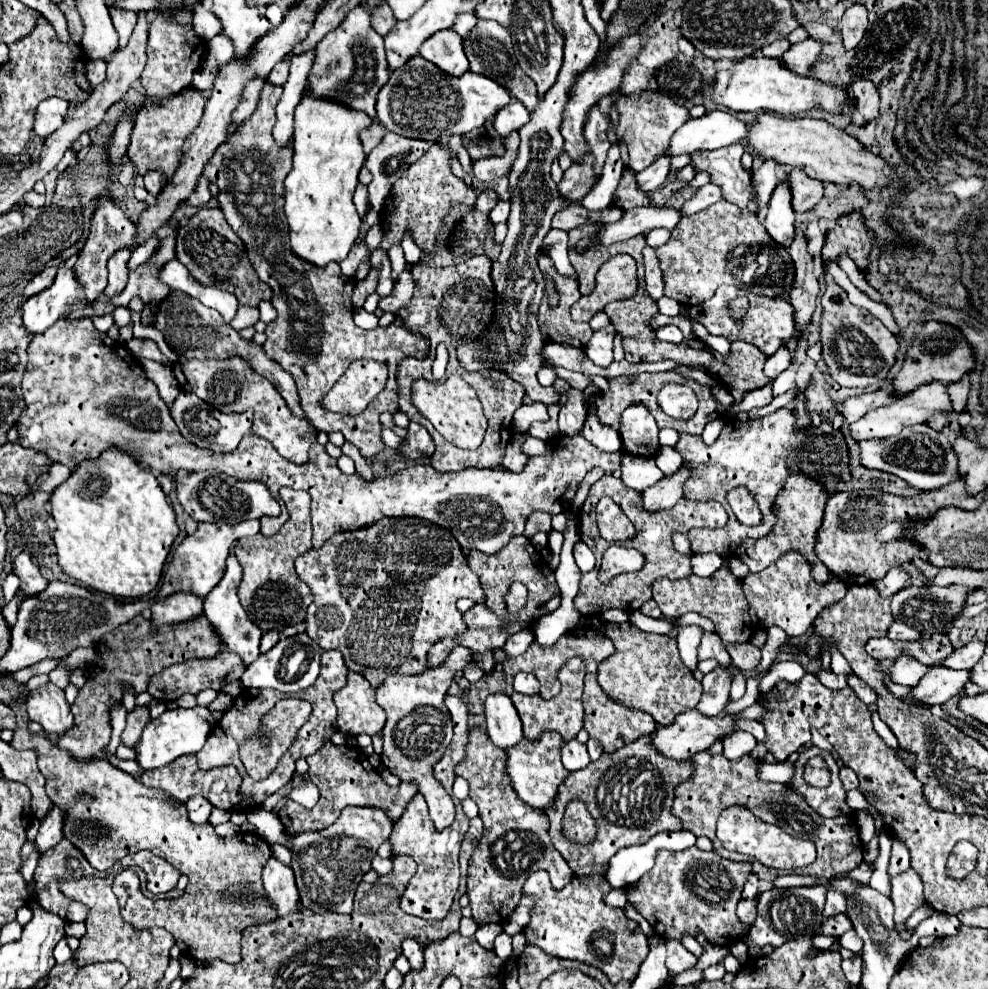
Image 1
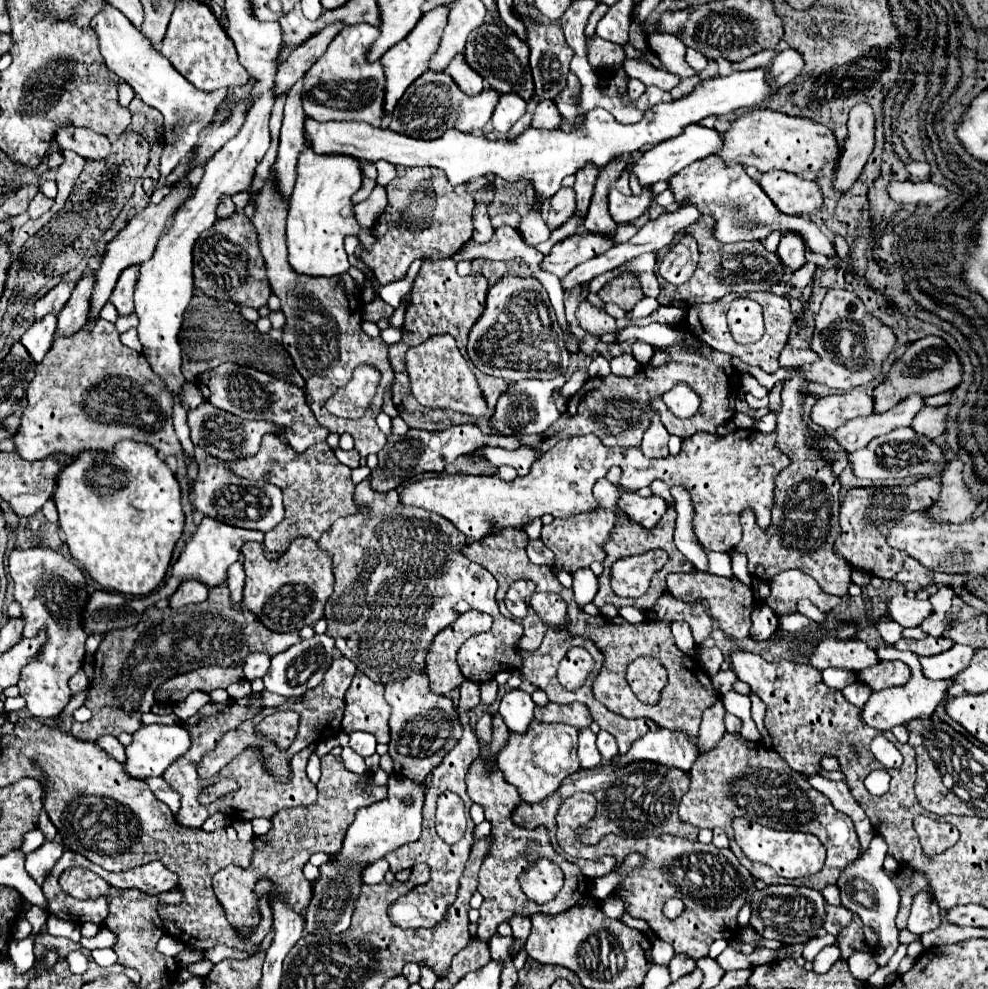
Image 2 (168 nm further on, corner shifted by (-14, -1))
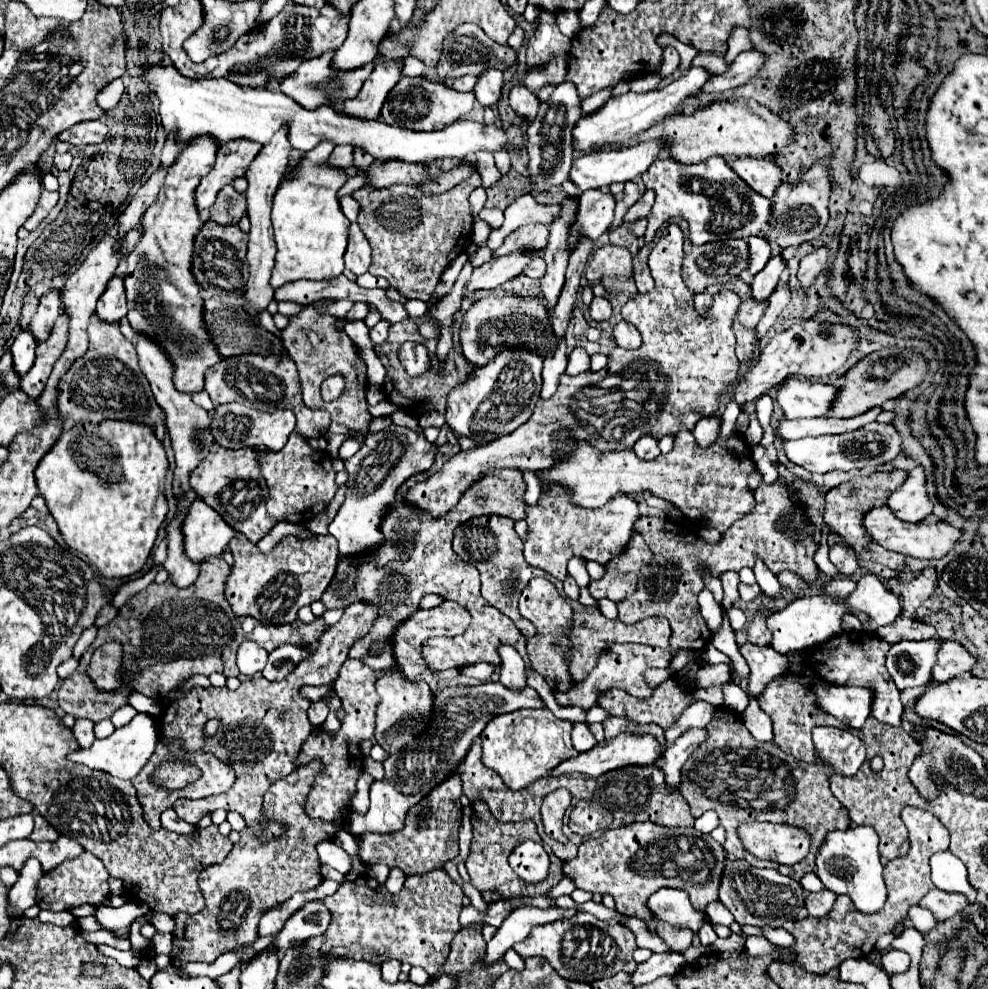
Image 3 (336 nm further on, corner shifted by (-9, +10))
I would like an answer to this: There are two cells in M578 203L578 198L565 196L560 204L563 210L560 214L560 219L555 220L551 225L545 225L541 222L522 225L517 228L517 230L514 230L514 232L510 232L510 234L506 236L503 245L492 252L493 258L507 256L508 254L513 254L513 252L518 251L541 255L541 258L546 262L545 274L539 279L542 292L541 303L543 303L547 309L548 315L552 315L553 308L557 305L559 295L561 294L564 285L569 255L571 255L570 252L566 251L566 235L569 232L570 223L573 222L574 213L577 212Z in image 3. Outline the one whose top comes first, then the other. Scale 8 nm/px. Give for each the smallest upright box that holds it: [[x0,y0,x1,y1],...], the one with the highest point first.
[[540,196,578,315],[492,222,550,257]]

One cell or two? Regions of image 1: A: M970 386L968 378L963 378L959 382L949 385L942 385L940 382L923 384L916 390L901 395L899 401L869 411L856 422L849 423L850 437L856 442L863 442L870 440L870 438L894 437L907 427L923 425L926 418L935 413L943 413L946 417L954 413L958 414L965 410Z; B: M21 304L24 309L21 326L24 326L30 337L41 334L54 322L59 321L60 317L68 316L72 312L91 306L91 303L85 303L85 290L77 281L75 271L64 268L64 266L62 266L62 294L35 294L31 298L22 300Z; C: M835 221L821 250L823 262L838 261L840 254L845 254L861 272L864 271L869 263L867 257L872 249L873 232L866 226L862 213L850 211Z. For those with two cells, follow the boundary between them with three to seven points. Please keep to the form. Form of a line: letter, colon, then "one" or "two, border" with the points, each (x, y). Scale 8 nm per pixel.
A: two, border (948, 385), (946, 391), (954, 412)
B: one
C: one

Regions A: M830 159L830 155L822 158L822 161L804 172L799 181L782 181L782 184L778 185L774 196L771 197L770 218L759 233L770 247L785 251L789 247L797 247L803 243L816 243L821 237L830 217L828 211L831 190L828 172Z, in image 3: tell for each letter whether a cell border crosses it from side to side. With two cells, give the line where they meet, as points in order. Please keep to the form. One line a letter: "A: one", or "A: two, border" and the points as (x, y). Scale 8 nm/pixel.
A: one

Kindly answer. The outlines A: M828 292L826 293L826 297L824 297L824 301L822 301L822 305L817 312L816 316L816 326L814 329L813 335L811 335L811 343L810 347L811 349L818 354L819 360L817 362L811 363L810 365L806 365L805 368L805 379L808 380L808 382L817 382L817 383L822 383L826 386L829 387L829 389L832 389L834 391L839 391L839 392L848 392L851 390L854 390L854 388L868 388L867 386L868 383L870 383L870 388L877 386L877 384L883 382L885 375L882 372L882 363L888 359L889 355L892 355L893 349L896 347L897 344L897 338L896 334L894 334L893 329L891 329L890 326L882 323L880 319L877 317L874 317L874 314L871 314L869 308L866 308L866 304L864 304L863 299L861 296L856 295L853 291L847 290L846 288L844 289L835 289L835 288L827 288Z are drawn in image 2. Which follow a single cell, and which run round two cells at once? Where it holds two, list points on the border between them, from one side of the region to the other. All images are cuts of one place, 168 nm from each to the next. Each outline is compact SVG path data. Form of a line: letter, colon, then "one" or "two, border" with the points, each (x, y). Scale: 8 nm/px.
A: one

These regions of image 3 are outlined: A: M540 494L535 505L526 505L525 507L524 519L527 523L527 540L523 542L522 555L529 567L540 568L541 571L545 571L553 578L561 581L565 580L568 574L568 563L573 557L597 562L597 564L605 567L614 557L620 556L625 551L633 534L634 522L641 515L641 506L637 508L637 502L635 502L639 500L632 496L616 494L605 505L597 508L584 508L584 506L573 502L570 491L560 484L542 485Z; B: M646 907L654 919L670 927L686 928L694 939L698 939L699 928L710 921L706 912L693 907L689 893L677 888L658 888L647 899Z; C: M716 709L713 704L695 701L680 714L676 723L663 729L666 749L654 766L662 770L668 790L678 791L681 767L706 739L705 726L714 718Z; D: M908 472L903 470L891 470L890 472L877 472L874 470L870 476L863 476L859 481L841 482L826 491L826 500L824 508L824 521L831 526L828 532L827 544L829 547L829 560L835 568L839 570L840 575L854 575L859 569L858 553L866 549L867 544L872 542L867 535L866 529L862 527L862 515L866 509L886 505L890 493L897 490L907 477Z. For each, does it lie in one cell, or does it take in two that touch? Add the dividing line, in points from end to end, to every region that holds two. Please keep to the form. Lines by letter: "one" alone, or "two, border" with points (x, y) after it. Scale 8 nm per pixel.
A: one
B: one
C: two, border (704, 728), (690, 727), (673, 741), (666, 743)
D: two, border (831, 530), (844, 540), (857, 553)

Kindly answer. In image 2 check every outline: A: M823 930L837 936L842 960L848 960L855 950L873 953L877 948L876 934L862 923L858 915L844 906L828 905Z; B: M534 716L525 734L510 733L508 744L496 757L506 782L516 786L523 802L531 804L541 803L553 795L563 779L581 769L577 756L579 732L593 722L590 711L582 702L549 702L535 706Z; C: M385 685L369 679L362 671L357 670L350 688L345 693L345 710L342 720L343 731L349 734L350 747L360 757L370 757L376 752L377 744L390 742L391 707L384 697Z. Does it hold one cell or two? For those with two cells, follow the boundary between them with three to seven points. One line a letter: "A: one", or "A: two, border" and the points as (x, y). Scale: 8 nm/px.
A: two, border (854, 914), (848, 925), (837, 936)
B: two, border (535, 718), (540, 722), (569, 724), (579, 731)
C: two, border (349, 734), (355, 731), (369, 732), (377, 743)

